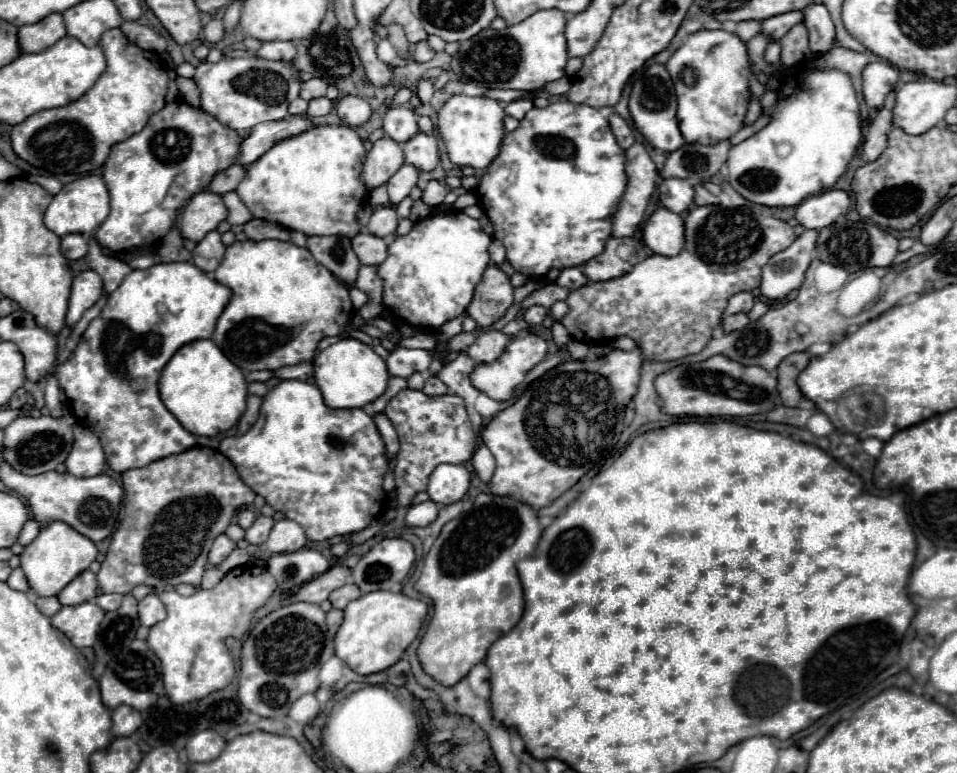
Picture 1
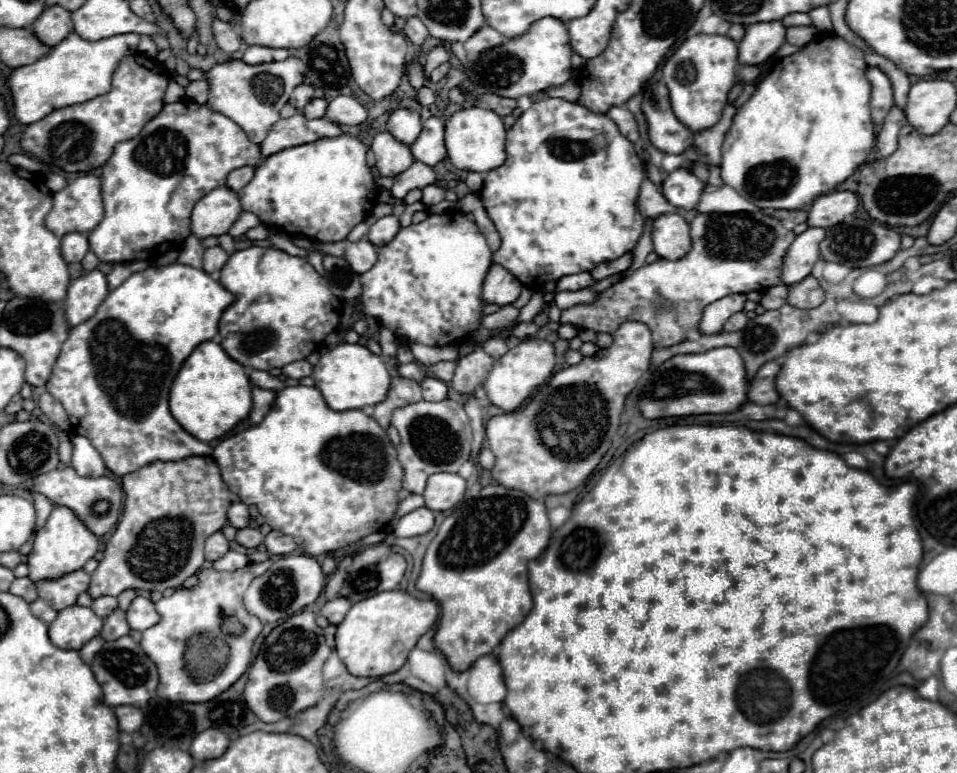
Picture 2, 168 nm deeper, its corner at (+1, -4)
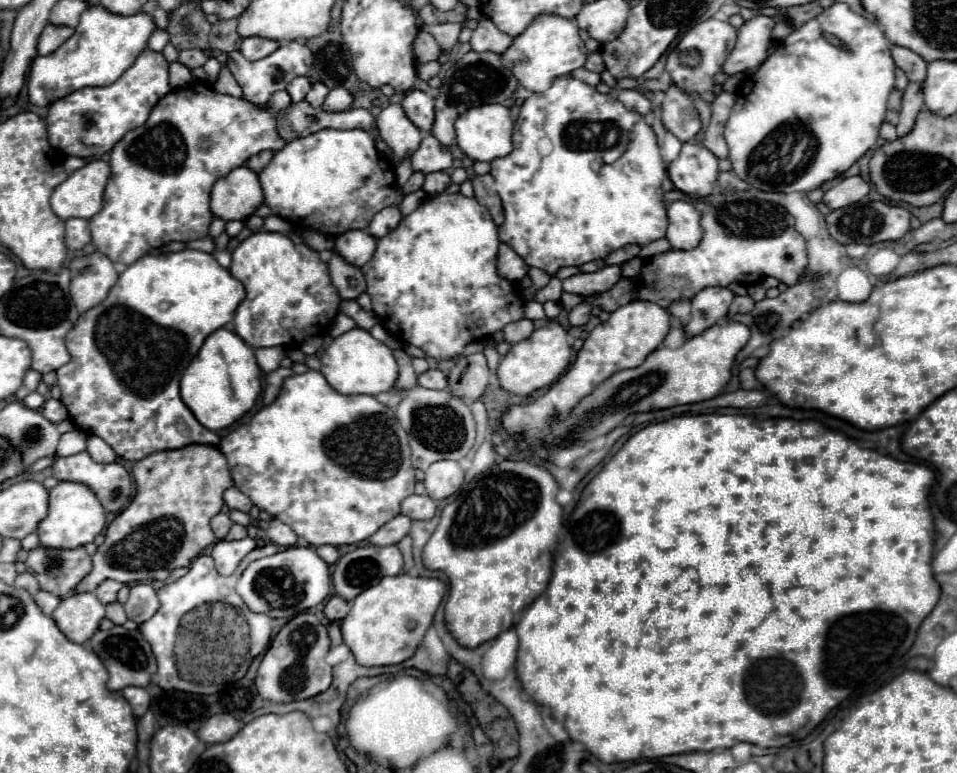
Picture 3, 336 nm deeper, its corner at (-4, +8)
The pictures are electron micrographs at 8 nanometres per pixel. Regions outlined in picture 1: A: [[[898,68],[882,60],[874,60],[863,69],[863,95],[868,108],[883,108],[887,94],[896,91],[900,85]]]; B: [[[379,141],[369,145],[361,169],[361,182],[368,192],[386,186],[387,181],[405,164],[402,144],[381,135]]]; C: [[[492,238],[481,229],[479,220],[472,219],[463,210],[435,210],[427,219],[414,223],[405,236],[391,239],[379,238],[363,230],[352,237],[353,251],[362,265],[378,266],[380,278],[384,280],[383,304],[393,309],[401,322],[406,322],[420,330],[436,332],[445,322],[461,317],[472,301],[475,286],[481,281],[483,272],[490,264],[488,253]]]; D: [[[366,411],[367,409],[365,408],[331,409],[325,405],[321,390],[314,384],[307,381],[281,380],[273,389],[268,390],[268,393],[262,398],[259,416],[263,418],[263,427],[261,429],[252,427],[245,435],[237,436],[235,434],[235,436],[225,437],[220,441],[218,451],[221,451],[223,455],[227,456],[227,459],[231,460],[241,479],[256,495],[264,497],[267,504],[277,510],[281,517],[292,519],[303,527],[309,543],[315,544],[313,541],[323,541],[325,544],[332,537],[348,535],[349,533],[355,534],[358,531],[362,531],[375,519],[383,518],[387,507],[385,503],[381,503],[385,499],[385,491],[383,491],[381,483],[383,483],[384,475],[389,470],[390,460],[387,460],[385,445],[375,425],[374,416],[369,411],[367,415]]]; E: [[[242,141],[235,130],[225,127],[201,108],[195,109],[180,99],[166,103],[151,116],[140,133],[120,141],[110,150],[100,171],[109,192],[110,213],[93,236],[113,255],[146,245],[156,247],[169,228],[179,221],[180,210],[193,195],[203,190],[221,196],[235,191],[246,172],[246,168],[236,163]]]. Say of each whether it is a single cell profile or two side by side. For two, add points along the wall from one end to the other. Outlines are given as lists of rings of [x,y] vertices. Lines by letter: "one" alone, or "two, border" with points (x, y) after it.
A: one
B: one
C: two, border (390, 239), (388, 241), (386, 257), (377, 265)
D: one
E: two, border (235, 162), (220, 170), (210, 180), (206, 189)

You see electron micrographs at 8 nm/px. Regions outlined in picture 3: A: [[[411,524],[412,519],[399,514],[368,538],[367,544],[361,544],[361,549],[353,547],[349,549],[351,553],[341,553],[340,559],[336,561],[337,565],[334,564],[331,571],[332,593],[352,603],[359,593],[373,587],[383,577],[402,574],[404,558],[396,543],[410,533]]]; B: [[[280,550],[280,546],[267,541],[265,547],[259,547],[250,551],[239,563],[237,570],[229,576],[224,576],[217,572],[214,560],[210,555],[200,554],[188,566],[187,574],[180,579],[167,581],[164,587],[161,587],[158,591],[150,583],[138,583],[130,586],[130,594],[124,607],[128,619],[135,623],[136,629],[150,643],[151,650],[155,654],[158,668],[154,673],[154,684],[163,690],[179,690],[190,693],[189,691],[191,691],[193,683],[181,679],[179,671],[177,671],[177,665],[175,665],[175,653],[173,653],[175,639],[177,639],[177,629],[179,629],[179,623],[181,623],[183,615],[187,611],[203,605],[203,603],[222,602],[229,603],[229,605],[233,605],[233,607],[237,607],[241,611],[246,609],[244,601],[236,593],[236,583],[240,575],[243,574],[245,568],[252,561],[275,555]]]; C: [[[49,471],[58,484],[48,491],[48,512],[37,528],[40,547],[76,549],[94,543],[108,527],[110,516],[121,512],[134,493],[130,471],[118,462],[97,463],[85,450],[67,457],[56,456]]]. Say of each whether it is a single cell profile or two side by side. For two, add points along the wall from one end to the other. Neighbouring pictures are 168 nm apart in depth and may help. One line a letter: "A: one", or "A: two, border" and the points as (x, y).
A: two, border (366, 544), (376, 546), (395, 544)
B: two, border (158, 591), (159, 607), (147, 620), (137, 626)
C: two, border (58, 482), (60, 480), (70, 480), (84, 484), (95, 496), (102, 508), (110, 515)

